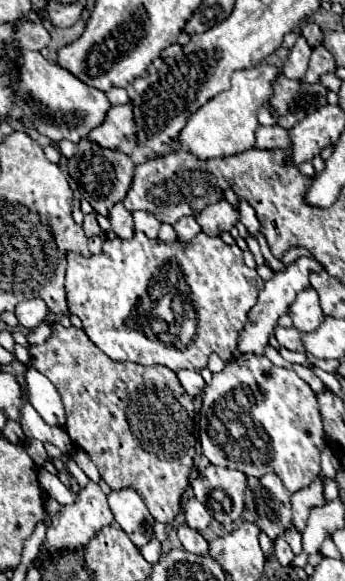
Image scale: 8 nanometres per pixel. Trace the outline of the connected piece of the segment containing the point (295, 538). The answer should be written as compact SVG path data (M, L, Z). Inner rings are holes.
M295 527L287 529L287 533L283 533L283 537L285 537L285 541L291 545L291 549L295 551L295 555L301 553L301 535L295 531Z

